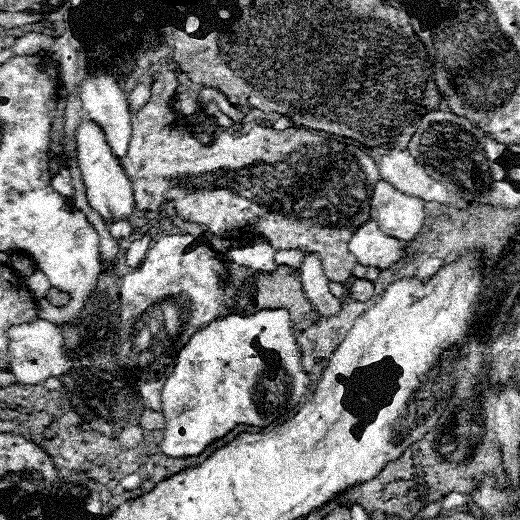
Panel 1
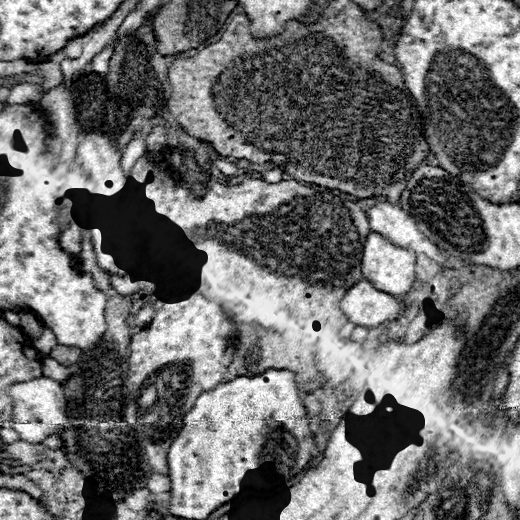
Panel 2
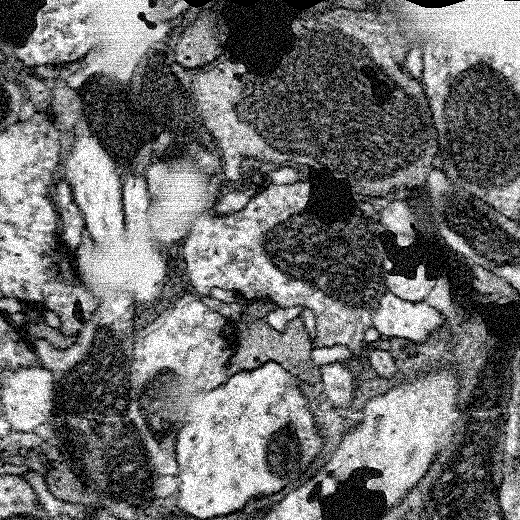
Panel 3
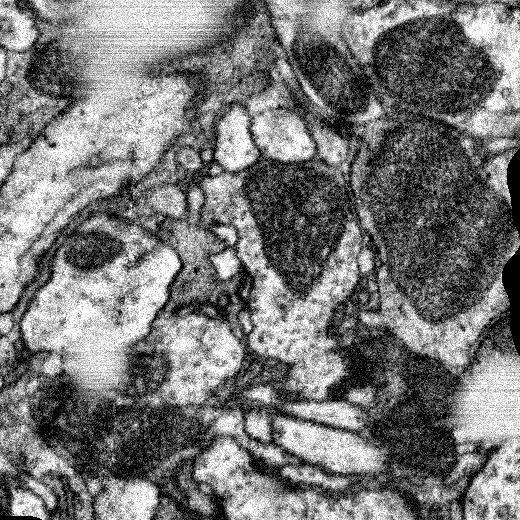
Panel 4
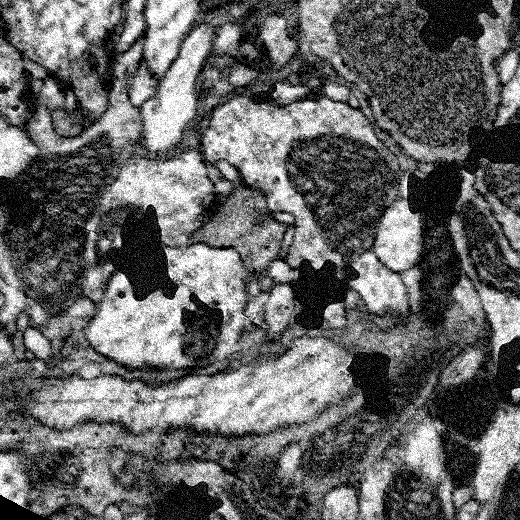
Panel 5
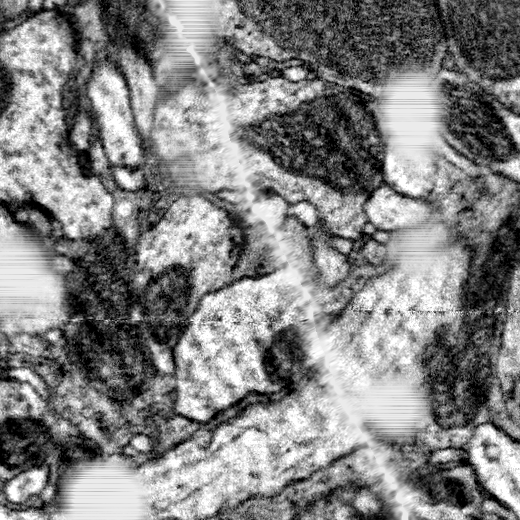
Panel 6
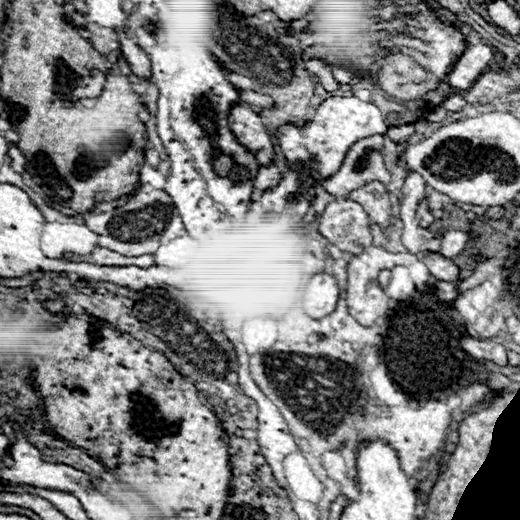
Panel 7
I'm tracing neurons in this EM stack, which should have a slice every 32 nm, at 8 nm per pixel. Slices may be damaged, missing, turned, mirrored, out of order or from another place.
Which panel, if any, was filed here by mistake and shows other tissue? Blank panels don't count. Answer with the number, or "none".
7

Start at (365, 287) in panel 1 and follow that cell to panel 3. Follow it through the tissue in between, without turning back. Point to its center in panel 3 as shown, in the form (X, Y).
(385, 365)

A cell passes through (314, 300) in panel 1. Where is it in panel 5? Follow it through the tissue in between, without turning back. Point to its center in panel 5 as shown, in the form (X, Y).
(277, 314)

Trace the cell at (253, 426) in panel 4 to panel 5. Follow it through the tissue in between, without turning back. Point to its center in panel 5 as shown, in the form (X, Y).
(144, 86)

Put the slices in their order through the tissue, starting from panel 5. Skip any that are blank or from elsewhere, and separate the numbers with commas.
5, 3, 4, 6, 2, 1

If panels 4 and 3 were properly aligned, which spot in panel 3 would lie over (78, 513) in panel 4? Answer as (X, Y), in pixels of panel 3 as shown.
(19, 447)

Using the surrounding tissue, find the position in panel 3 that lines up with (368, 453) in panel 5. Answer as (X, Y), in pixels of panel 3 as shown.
(488, 472)

